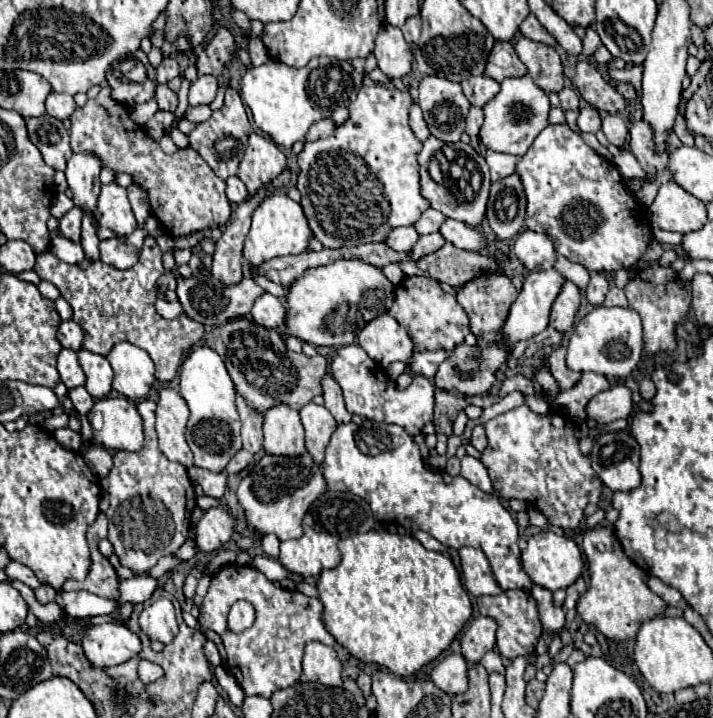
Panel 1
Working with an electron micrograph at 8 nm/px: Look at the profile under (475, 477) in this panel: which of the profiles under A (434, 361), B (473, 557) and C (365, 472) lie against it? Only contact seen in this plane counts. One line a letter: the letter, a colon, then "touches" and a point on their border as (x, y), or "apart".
A: apart
B: apart
C: touches (476, 486)

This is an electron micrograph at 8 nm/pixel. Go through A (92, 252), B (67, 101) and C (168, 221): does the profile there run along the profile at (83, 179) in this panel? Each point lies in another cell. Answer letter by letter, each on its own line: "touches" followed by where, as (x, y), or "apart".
A: touches (90, 216)
B: apart
C: touches (91, 154)

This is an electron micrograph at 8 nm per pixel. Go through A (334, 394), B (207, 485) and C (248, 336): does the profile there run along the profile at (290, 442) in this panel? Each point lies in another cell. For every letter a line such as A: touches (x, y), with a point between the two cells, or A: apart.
A: apart
B: apart
C: touches (279, 404)

